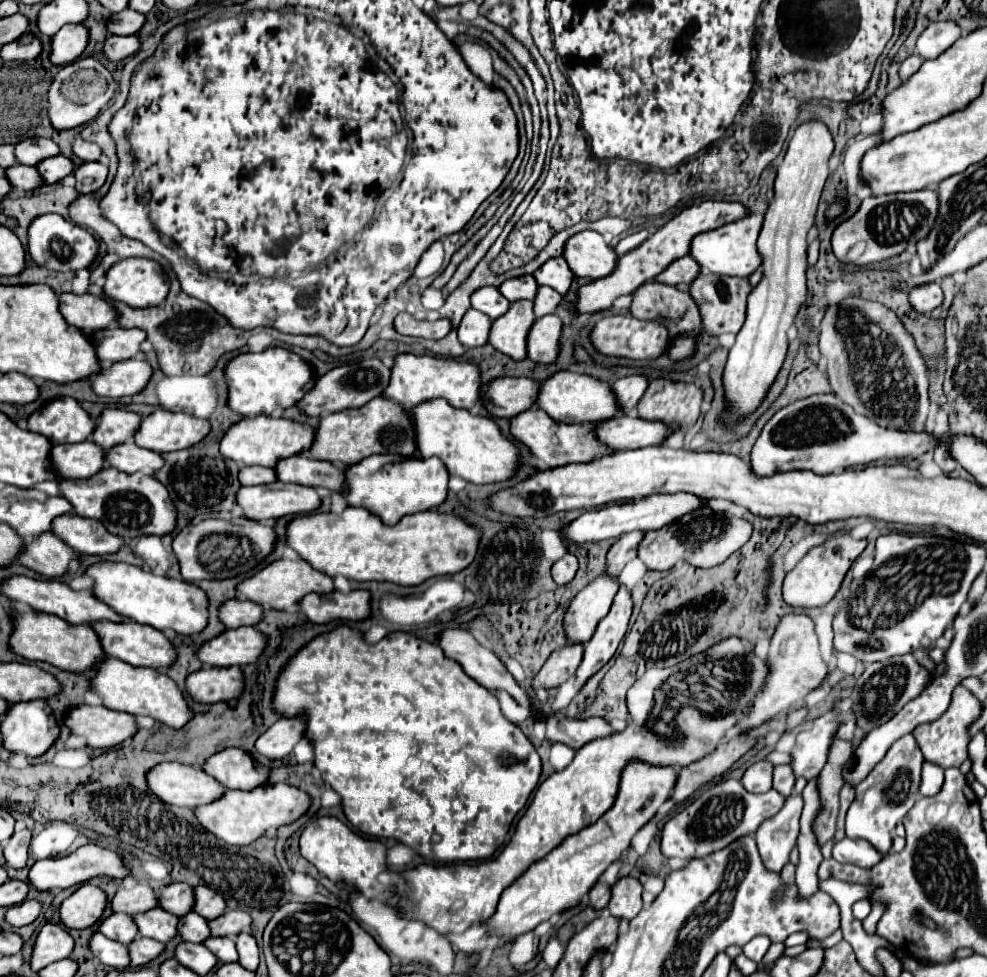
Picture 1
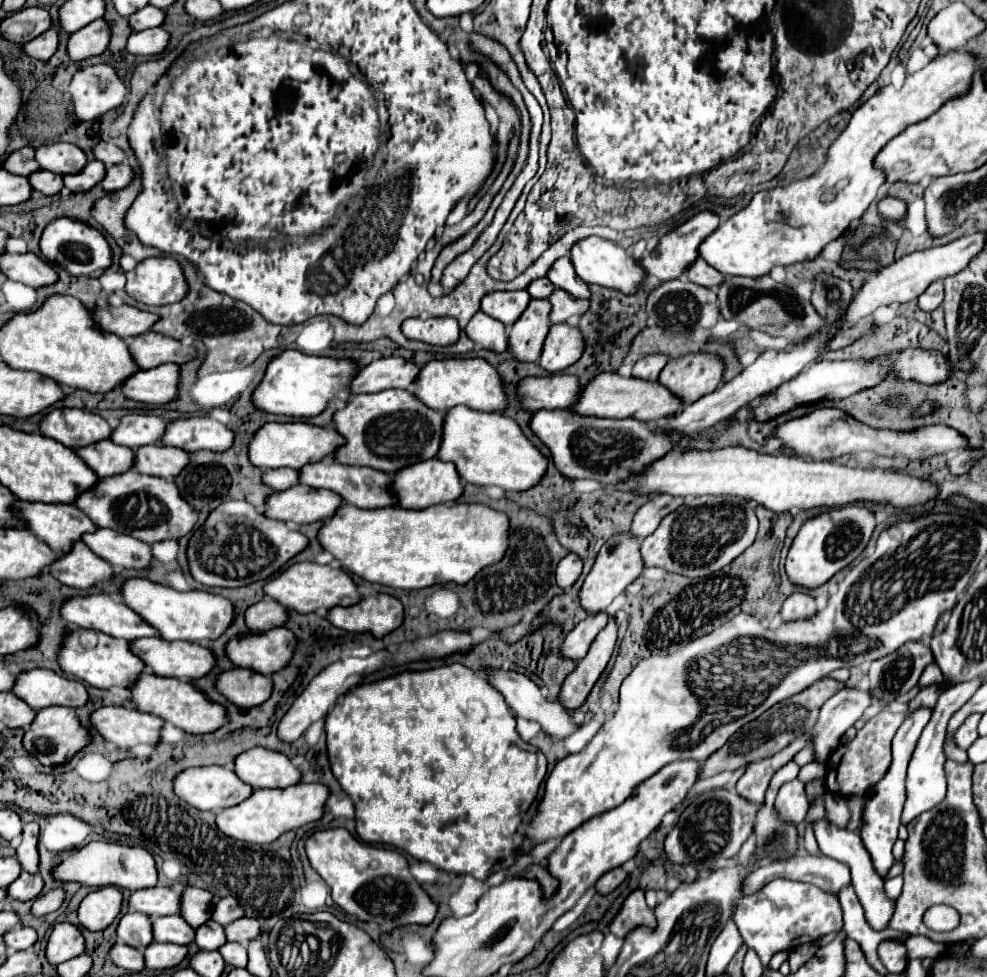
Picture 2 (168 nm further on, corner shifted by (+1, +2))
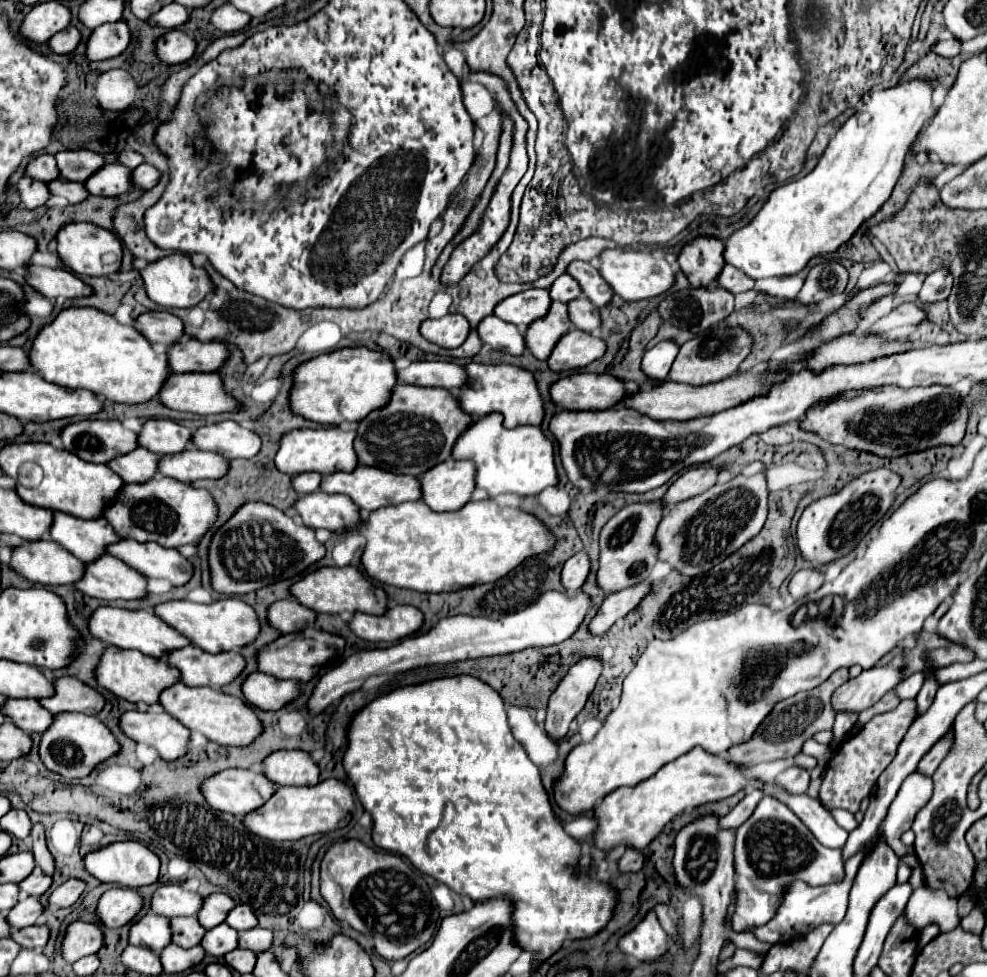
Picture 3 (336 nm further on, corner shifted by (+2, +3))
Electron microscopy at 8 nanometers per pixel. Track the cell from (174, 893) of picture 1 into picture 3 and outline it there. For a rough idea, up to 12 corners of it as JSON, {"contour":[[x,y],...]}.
{"contour":[[228,894],[202,900],[198,922],[210,930],[224,922],[234,900]]}

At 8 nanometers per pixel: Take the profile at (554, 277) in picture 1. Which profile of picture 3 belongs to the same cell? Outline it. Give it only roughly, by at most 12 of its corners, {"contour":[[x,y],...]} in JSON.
{"contour":[[574,260],[570,274],[582,294],[598,308],[608,304],[612,290],[600,278],[598,270]]}

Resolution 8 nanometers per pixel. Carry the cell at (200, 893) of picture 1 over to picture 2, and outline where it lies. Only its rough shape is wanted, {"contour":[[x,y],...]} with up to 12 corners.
{"contour":[[235,897],[217,899],[213,921],[229,925],[243,917]]}

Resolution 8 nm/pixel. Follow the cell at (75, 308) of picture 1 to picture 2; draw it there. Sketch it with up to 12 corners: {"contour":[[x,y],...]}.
{"contour":[[121,305],[95,309],[103,331],[137,337],[157,315]]}

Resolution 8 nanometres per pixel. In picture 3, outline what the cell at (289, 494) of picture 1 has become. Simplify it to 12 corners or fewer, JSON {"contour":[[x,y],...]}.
{"contour":[[320,490],[296,500],[308,528],[342,534],[360,524],[346,494]]}

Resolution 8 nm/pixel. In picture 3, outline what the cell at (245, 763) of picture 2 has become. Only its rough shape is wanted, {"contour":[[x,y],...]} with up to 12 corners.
{"contour":[[276,750],[262,774],[276,786],[320,782],[308,752]]}

